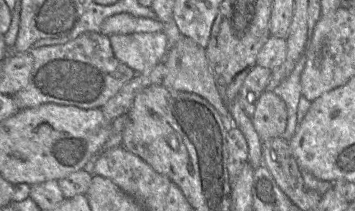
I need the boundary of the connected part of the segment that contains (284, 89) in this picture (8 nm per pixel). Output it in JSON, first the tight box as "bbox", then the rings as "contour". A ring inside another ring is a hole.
{"bbox":[273,52,306,142],"contour":[[[304,52],[297,61],[290,75],[273,90],[275,94],[283,99],[287,107],[287,126],[282,137],[288,142],[293,137],[298,127],[298,104],[300,97],[302,96],[300,77],[305,63],[306,54]]]}

